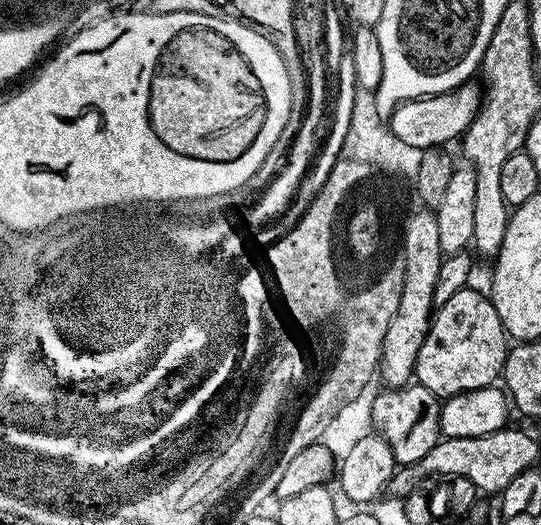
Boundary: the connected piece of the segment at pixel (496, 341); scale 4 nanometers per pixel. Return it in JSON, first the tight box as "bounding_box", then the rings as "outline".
{"bounding_box":[413,285,511,401],"outline":[[[470,285],[459,289],[444,305],[436,308],[429,321],[429,332],[423,341],[423,349],[419,349],[419,357],[415,361],[413,370],[416,382],[423,389],[431,389],[437,398],[444,401],[453,395],[467,393],[471,389],[483,389],[494,386],[502,378],[505,371],[505,359],[511,350],[510,340],[505,333],[503,321],[499,321],[499,313],[495,309],[492,298],[481,291],[476,291],[476,286]]]}

